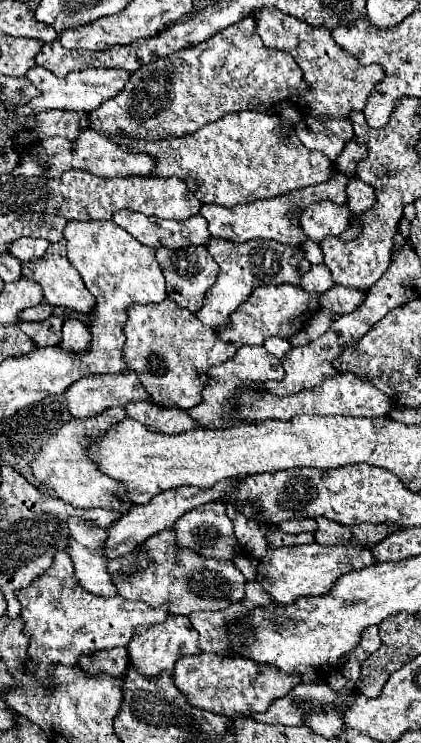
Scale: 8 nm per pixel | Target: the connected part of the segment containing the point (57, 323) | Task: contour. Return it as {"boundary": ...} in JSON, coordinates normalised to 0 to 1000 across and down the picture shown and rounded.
{"boundary":[[[133,424],[90,435],[43,435],[43,440],[81,459],[86,467],[138,464],[147,454],[147,429]]]}

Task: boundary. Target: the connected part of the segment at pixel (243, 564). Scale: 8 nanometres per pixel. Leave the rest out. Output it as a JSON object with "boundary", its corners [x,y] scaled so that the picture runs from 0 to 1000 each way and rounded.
{"boundary":[[[556,747],[551,758],[575,769],[575,774],[584,777],[584,782],[599,782],[603,779],[603,769],[608,769],[608,755],[594,752],[594,750],[580,750],[580,747]]]}

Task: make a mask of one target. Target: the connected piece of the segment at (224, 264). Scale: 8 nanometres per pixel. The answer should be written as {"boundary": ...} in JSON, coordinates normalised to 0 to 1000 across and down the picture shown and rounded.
{"boundary":[[[494,324],[494,338],[508,351],[523,357],[523,367],[489,392],[485,410],[466,427],[504,443],[546,443],[546,424],[589,405],[594,394],[618,384],[713,384],[722,367],[736,365],[736,351],[722,346],[722,338],[708,332],[670,330],[660,324],[584,324],[584,330],[556,330],[551,324]]]}

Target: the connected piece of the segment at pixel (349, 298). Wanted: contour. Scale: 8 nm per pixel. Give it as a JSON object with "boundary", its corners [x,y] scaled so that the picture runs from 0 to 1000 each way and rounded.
{"boundary":[[[793,384],[774,394],[765,394],[760,413],[779,413],[779,416],[793,416],[803,424],[817,424],[841,419],[850,410],[857,410],[860,400],[865,400],[865,392]]]}

